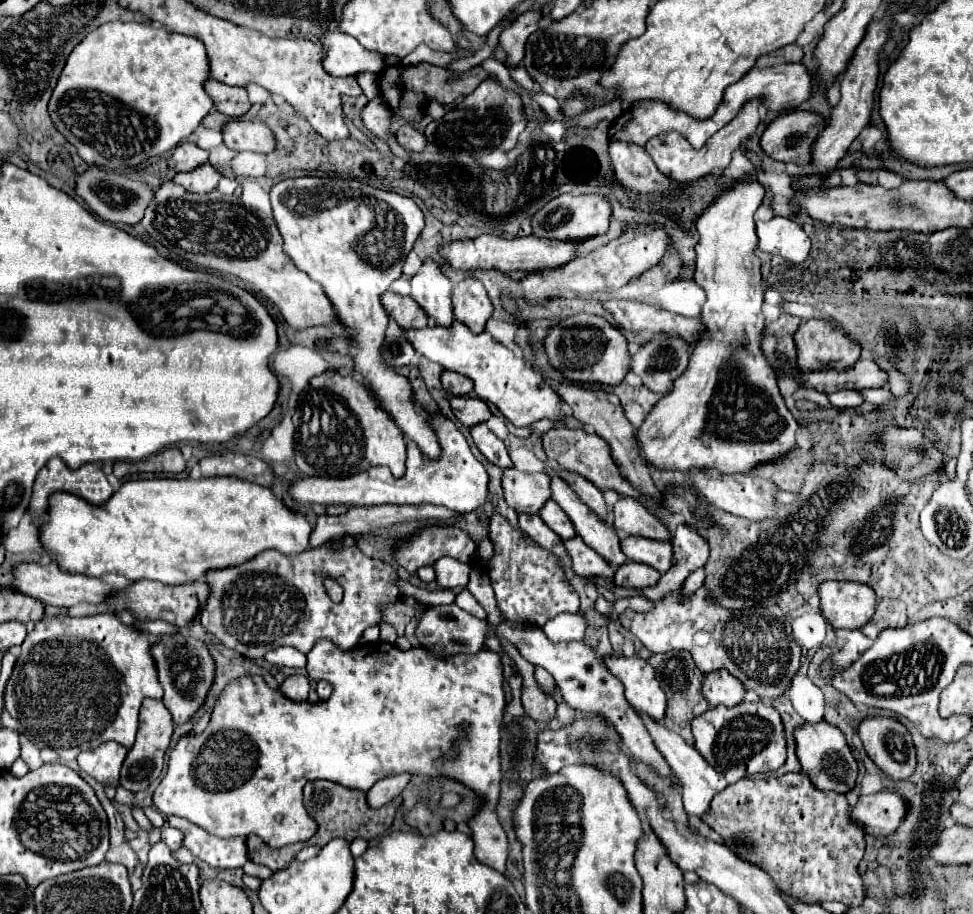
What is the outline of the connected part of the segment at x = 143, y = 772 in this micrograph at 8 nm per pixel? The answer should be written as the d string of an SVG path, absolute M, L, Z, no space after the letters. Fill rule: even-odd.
M144 700L142 708L140 708L140 726L138 726L136 742L130 748L130 752L124 760L124 766L122 766L120 784L126 790L130 790L130 792L146 790L150 786L150 782L160 776L162 766L164 766L164 752L170 744L172 730L174 730L174 720L172 720L172 714L168 712L168 708L162 704L162 700Z

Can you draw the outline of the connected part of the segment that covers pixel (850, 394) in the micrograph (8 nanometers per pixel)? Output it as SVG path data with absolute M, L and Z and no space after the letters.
M840 390L828 396L832 406L840 406L840 408L852 408L852 406L860 406L862 404L862 396L854 390Z

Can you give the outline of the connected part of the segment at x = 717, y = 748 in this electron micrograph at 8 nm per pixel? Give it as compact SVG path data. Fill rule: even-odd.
M740 702L732 708L726 708L726 706L710 708L692 720L692 734L694 734L694 748L706 758L706 762L712 768L720 772L728 768L740 768L742 772L752 776L752 774L764 774L764 772L778 770L786 762L784 724L780 720L780 714L766 702Z

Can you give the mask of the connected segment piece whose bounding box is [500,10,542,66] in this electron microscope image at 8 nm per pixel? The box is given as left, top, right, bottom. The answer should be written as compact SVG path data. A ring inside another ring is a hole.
M524 12L520 14L502 34L500 44L508 52L508 64L518 66L524 58L524 46L530 34L538 30L538 22L542 20L542 12Z

